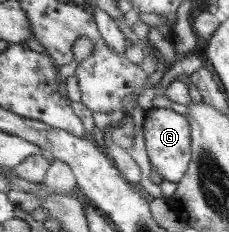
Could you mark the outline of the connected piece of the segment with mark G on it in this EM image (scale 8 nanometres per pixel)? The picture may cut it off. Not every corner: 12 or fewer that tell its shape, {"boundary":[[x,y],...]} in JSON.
{"boundary":[[152,107],[146,140],[152,169],[181,183],[194,157],[187,114]]}

